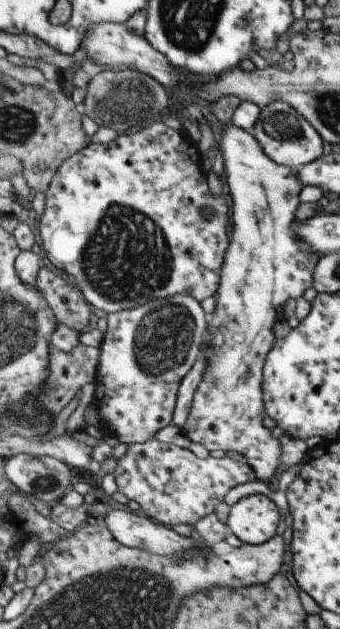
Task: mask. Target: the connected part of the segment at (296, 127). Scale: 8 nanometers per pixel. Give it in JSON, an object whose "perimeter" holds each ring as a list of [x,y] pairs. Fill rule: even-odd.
{"perimeter":[[[279,100],[260,108],[259,117],[257,117],[255,125],[253,125],[252,134],[263,153],[271,161],[283,167],[296,169],[306,163],[311,163],[322,154],[319,134],[295,109],[291,109],[290,105]]]}

